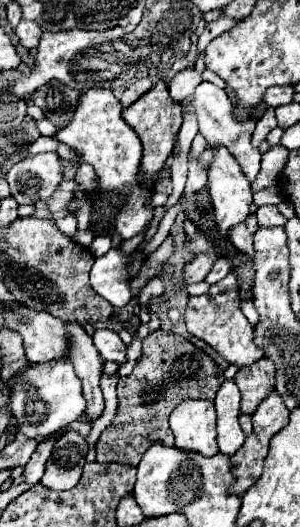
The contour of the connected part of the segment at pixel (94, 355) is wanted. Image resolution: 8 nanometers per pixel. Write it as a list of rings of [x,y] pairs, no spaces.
[[[73,321],[65,323],[71,343],[69,361],[75,367],[77,377],[83,381],[83,397],[87,401],[87,421],[95,421],[103,413],[103,393],[101,393],[101,375],[103,375],[103,359],[99,351],[95,349],[91,337],[85,333],[85,329]]]

